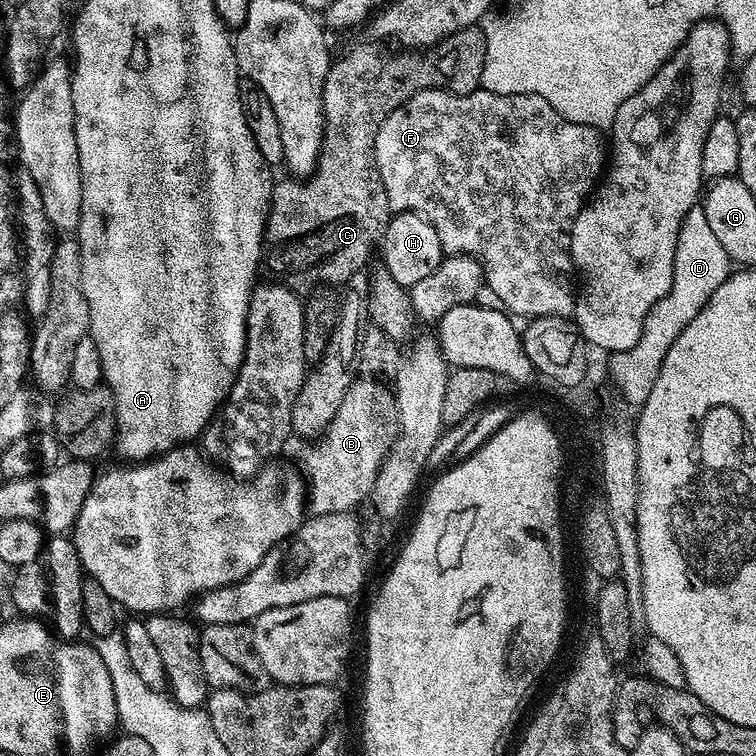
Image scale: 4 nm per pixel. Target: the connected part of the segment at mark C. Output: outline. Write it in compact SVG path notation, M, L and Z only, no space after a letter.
M473 26L460 29L456 33L450 34L444 40L440 40L436 44L432 44L428 47L422 47L419 50L393 51L393 56L388 52L379 52L379 50L375 48L377 45L375 43L372 44L360 44L357 48L350 49L341 60L333 59L328 65L328 73L324 79L324 89L322 90L324 141L322 142L320 157L316 163L316 169L312 171L312 175L305 180L300 178L287 178L288 180L277 179L272 185L272 197L270 198L268 217L266 218L266 226L264 227L262 260L266 268L269 268L269 270L276 275L273 277L275 277L279 283L285 284L287 288L293 288L293 290L301 294L307 294L321 286L347 285L349 281L351 281L352 275L365 267L363 264L367 262L371 254L373 256L374 251L380 243L381 236L384 235L384 231L390 219L390 209L388 207L388 199L386 198L386 190L382 186L382 178L376 169L374 142L376 141L376 135L385 118L398 106L402 106L404 101L410 99L415 92L421 92L427 88L444 88L448 92L453 92L459 96L462 94L470 94L480 88L482 66L486 58L486 38L479 27Z

